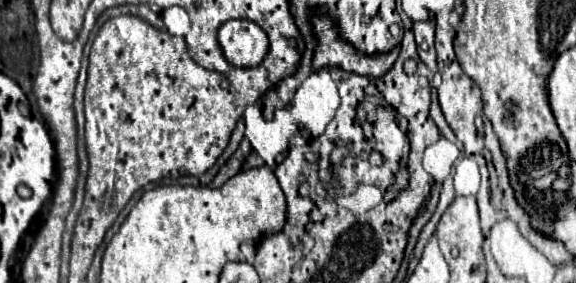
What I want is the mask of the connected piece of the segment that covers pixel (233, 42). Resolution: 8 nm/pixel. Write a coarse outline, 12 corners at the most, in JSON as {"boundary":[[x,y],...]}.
{"boundary":[[244,19],[226,21],[218,41],[234,67],[258,67],[268,35]]}

